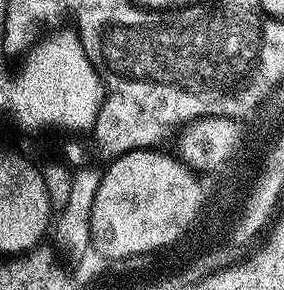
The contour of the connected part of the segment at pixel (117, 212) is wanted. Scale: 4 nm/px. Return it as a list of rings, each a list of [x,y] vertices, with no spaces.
[[[139,148],[127,152],[124,156],[115,157],[108,169],[103,169],[100,177],[100,191],[128,192],[132,200],[104,200],[98,198],[90,210],[90,238],[96,236],[96,244],[104,248],[106,258],[120,262],[127,256],[140,256],[143,252],[156,252],[167,244],[172,244],[185,235],[186,229],[182,222],[187,216],[196,212],[196,204],[200,204],[200,188],[196,188],[196,180],[192,180],[190,169],[179,159],[170,158],[152,148]]]

